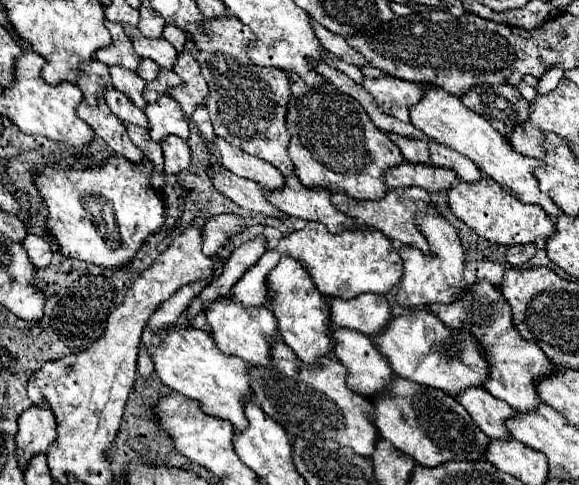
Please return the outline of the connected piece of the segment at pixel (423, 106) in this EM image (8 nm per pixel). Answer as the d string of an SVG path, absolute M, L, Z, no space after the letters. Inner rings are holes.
M425 85L425 95L421 97L421 101L415 103L413 107L409 107L409 121L413 127L423 131L433 141L437 141L445 147L451 147L457 153L469 157L479 167L481 173L495 179L503 189L511 191L521 203L537 203L553 219L557 219L557 215L561 215L561 211L557 211L557 205L553 201L549 201L549 195L543 195L539 191L537 179L531 173L535 167L541 167L541 161L533 159L533 157L517 155L509 147L509 143L505 143L505 137L501 133L497 133L487 123L487 119L483 119L481 115L477 115L469 107L465 107L457 95L447 93L439 85Z

